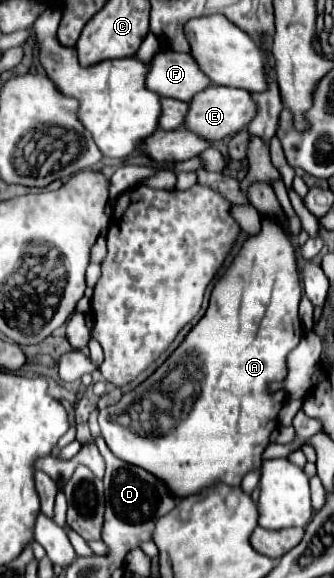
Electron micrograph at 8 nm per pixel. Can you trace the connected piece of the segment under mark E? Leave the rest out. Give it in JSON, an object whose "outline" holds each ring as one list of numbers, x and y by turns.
{"outline":[[211,84,207,86,207,90,201,90,199,94,195,94,195,98,191,98,183,126,193,134,201,134,201,138,213,142,245,130,245,126,251,122,253,116,255,116,255,102,247,90]]}

